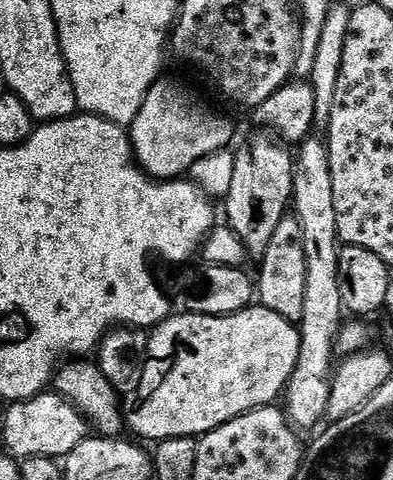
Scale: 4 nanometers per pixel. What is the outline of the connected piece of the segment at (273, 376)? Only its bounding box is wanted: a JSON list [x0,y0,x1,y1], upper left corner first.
[122,304,300,444]

